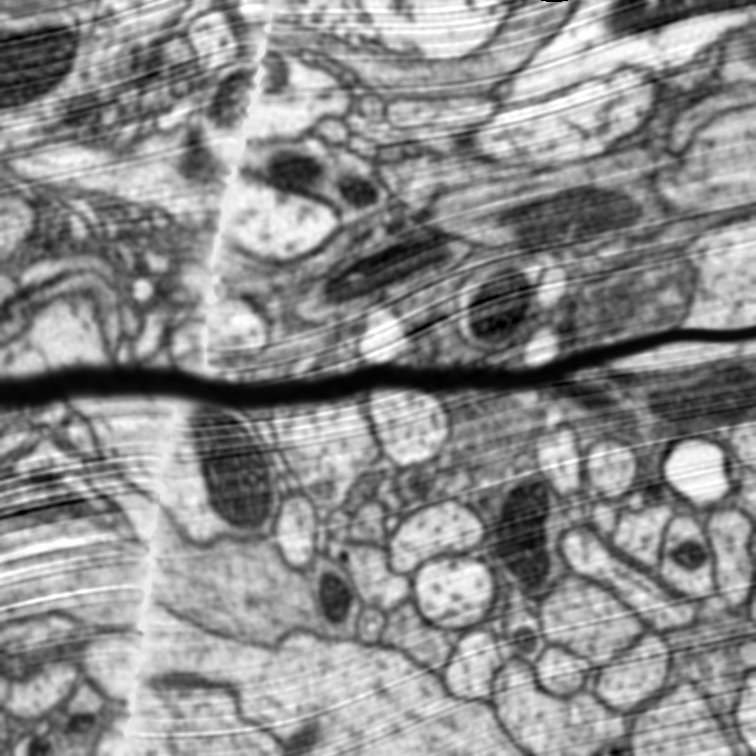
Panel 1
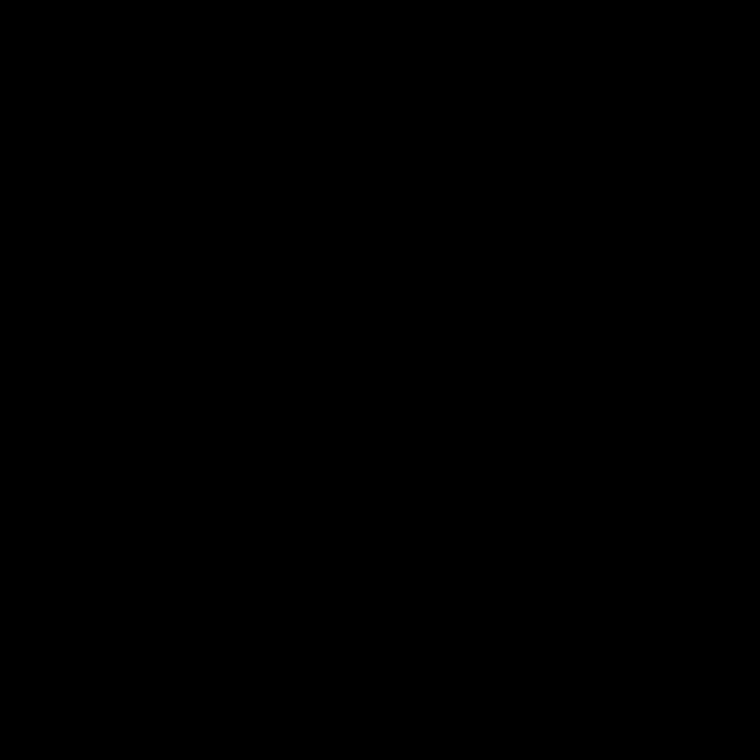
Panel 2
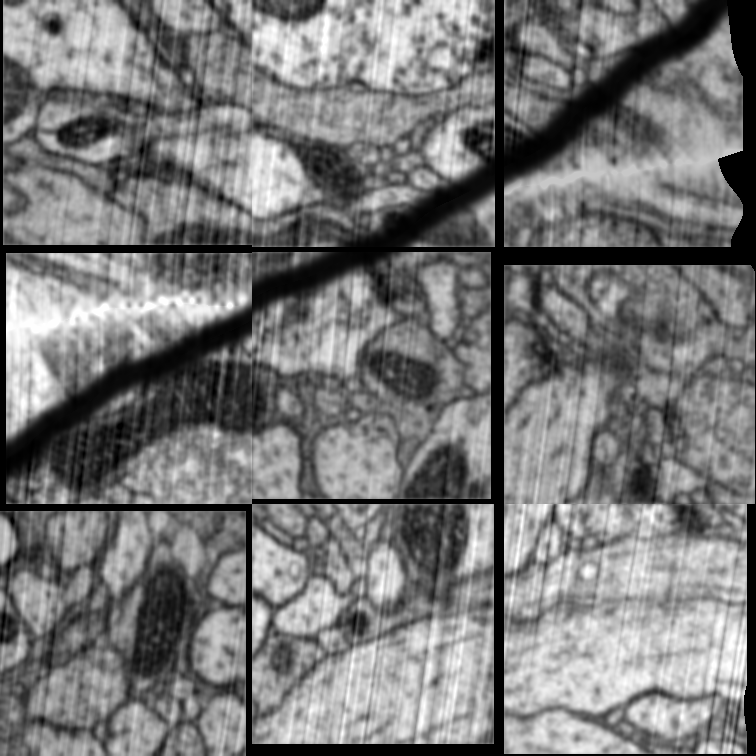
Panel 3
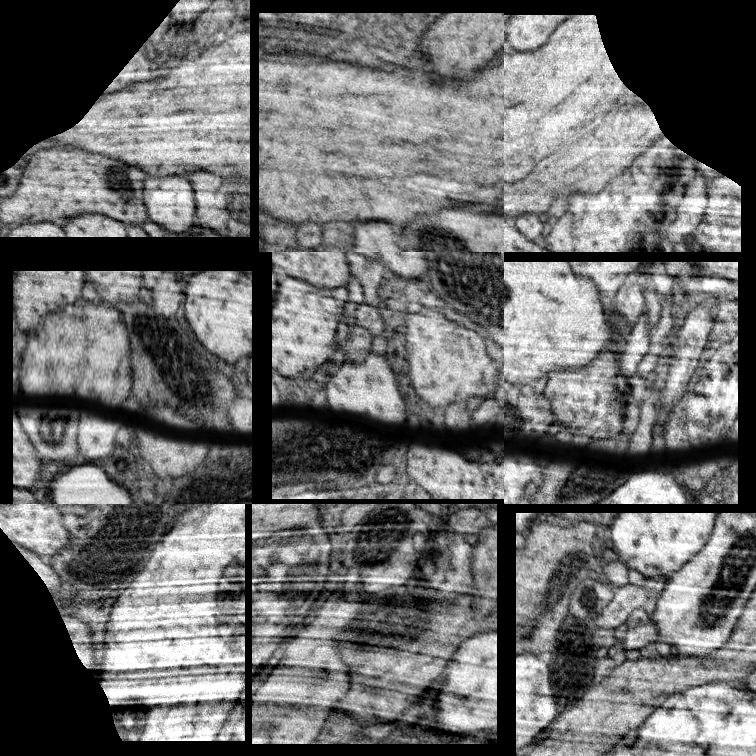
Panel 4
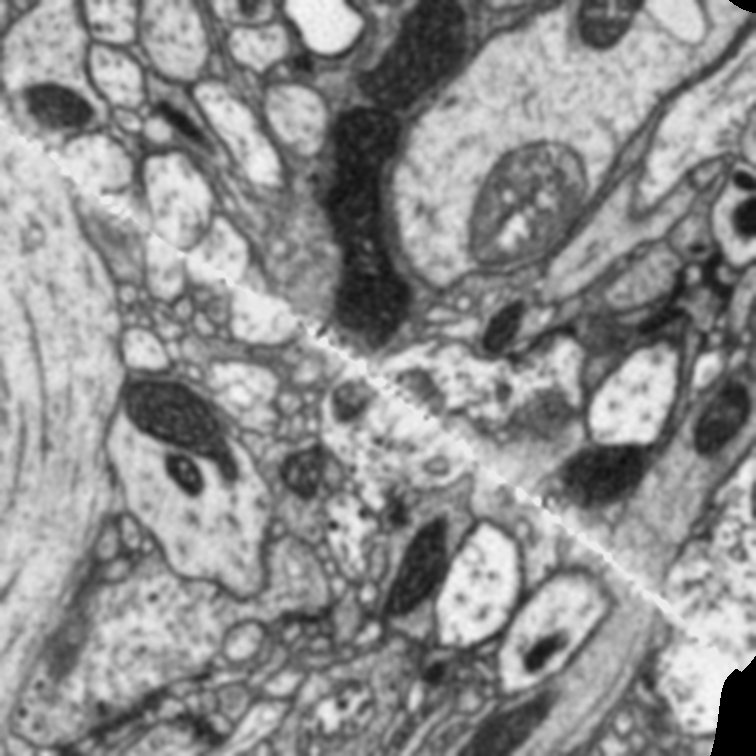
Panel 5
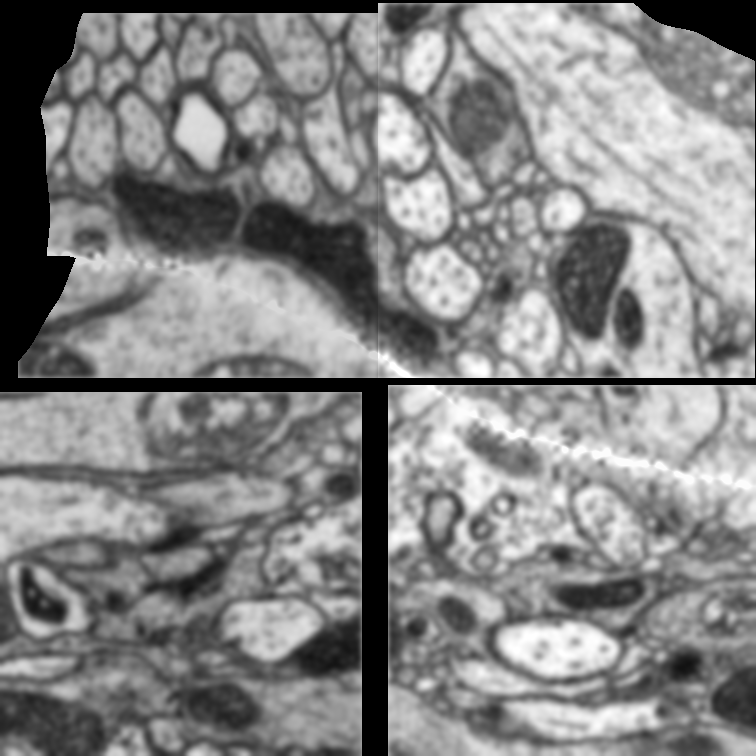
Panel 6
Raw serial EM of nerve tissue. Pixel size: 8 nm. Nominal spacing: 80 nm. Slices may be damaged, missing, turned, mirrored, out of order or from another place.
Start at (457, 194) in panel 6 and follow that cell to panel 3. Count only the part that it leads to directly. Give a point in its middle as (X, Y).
(317, 605)

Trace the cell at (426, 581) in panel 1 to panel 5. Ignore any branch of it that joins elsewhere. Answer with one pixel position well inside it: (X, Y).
(178, 198)

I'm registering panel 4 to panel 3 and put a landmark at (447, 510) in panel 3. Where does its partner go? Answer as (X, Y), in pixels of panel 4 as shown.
(500, 285)

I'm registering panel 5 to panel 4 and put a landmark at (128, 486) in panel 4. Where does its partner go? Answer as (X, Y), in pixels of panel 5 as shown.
(330, 68)

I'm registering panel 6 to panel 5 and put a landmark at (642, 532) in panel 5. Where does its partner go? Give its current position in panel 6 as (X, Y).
(342, 707)

